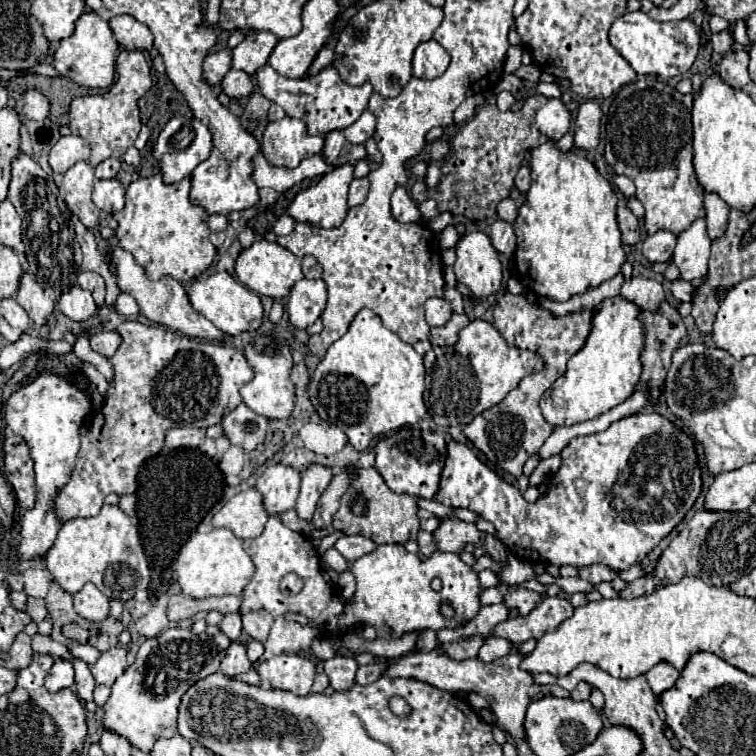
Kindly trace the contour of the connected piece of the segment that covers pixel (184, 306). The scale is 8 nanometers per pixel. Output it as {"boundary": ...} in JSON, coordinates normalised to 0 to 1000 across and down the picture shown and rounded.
{"boundary":[[[151,325],[146,328],[146,336],[140,339],[140,344],[153,352],[153,378],[159,381],[159,386],[172,389],[183,399],[185,415],[190,415],[198,426],[214,429],[214,431],[241,439],[251,447],[270,447],[275,452],[291,451],[291,447],[296,444],[278,423],[272,423],[267,415],[262,415],[251,405],[243,378],[235,370],[230,370],[228,365],[214,365],[209,373],[198,370],[193,365],[190,354],[177,344],[177,339],[172,339],[172,333],[167,333],[161,328],[151,328]]]}

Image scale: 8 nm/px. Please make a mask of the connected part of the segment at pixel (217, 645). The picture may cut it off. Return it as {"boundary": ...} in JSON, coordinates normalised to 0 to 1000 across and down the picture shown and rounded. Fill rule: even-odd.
{"boundary":[[[238,828],[193,847],[183,860],[180,876],[148,907],[148,918],[138,931],[138,960],[190,995],[198,995],[206,979],[228,976],[233,971],[238,923],[254,905],[291,886],[294,868],[307,849],[328,852],[328,847],[304,847],[296,836],[275,841]]]}

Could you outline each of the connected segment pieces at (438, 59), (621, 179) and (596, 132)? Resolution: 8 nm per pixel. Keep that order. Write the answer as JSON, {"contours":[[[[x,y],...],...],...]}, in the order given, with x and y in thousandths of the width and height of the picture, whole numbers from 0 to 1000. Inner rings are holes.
{"contours":[[[[574,53],[558,56],[545,77],[545,98],[550,103],[579,103],[595,85],[593,69]]],[[[815,233],[815,235],[812,235],[812,241],[815,241],[815,246],[820,249],[820,254],[823,254],[828,262],[836,262],[836,259],[841,257],[839,241],[836,241],[833,235],[828,235],[828,233]]],[[[775,132],[765,143],[765,153],[759,159],[757,175],[759,175],[759,193],[783,198],[791,193],[794,180],[794,159],[796,159],[796,143],[788,132]]]]}

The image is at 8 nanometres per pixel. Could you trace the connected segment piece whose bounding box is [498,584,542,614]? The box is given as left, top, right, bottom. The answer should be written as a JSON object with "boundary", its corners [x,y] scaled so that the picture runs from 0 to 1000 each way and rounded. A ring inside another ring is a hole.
{"boundary":[[[661,775],[659,778],[667,783],[667,799],[675,804],[675,807],[685,807],[688,812],[696,812],[701,810],[714,794],[717,788],[709,786],[709,783],[701,783],[701,780],[693,780],[693,778],[685,778],[685,775]]]}

